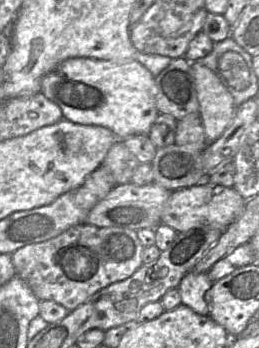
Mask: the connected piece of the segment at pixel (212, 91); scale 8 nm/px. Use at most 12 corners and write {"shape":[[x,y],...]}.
{"shape":[[211,69],[192,70],[205,137],[214,142],[233,118],[234,99]]}

